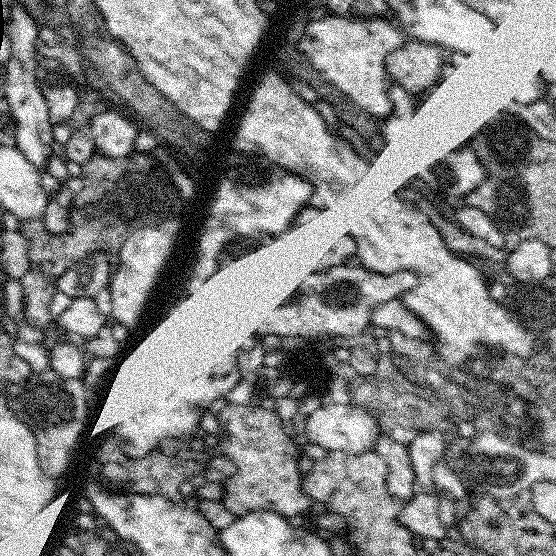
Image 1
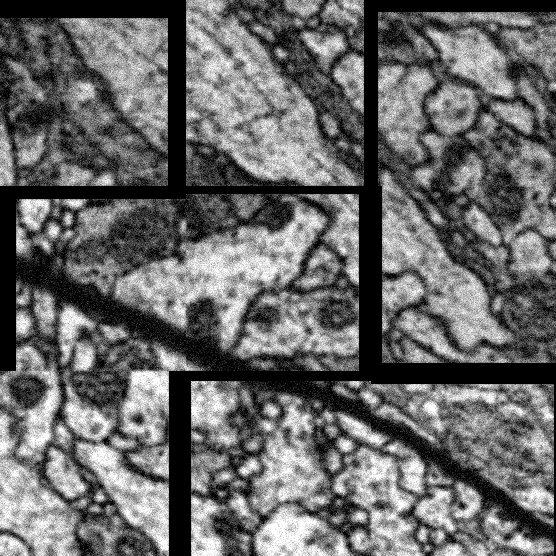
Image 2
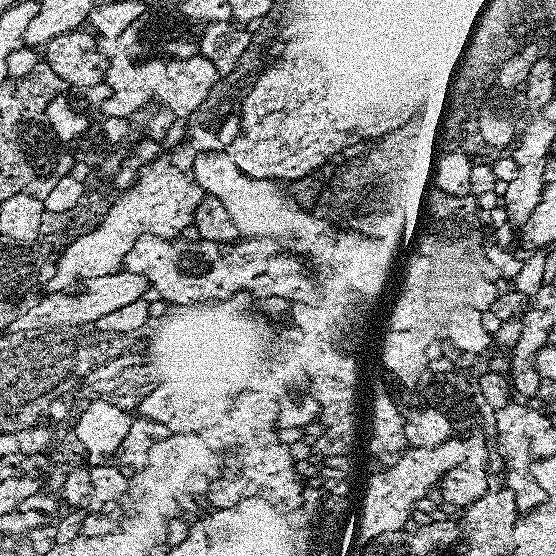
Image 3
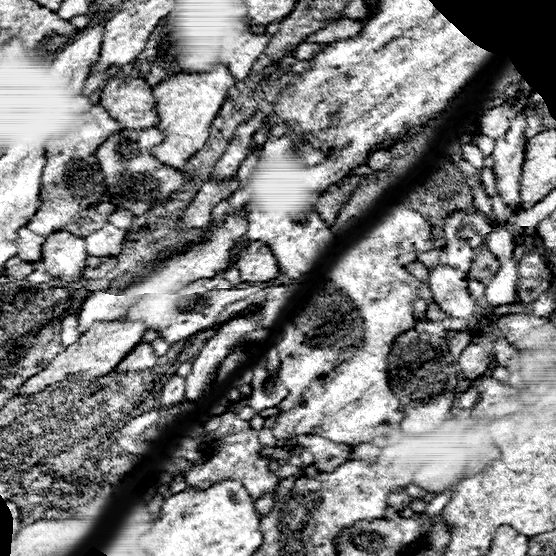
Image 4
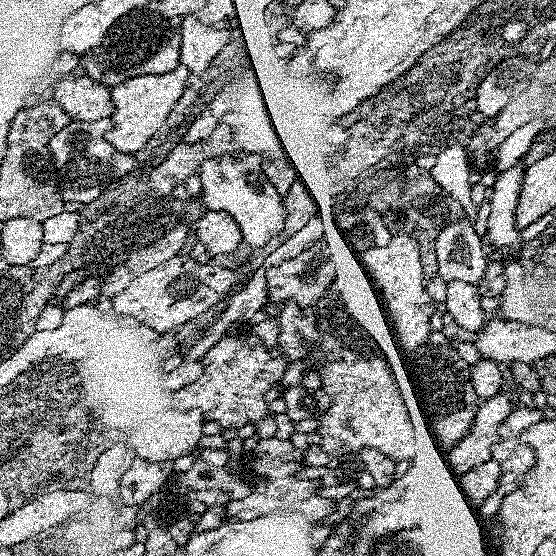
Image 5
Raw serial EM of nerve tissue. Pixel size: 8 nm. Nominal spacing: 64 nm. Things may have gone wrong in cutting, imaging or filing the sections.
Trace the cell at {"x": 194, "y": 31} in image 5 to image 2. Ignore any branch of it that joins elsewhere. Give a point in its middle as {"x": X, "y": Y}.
{"x": 327, "y": 44}

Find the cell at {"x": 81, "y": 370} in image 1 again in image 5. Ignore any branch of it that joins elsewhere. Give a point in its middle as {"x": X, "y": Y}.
{"x": 485, "y": 375}

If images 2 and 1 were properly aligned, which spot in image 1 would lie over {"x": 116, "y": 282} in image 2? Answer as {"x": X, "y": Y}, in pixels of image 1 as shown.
{"x": 128, "y": 237}

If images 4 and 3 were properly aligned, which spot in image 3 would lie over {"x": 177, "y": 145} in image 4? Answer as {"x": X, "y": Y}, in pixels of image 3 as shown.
{"x": 122, "y": 100}

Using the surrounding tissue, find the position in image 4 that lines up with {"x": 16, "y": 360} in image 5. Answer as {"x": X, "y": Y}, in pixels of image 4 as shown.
{"x": 41, "y": 376}

